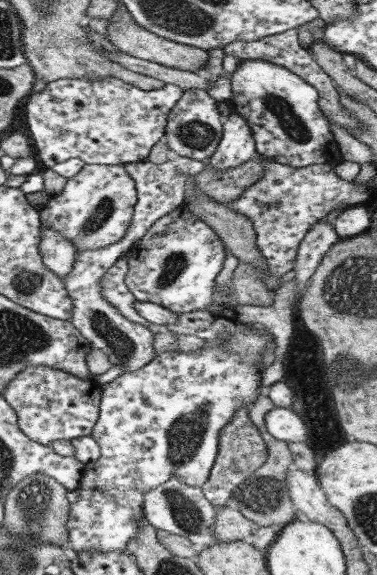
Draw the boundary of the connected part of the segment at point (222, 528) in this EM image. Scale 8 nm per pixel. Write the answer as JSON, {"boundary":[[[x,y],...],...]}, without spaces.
{"boundary":[[[224,505],[216,508],[218,512],[215,514],[213,535],[220,542],[245,540],[259,527],[255,522],[248,520],[240,511],[230,506]]]}

